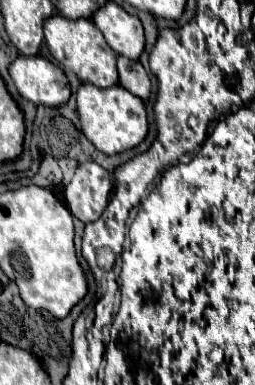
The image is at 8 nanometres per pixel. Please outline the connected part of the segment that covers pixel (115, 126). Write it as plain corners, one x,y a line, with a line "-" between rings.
81,84
77,90
77,112
81,118
83,134
103,154
119,154
123,150
131,150
141,144
149,132
149,120
143,100
133,96
119,84
105,90
93,84

